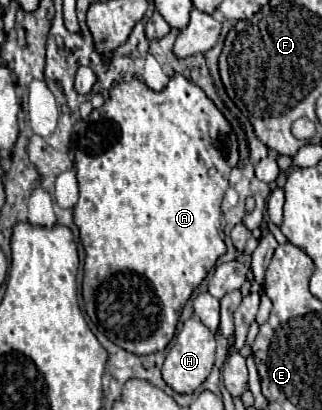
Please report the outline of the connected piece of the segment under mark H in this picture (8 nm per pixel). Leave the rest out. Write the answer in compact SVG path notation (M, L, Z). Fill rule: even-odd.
M193 316L183 324L173 348L169 350L163 362L163 380L179 394L193 394L203 384L203 380L209 376L211 366L215 362L215 354L215 334L197 316Z

